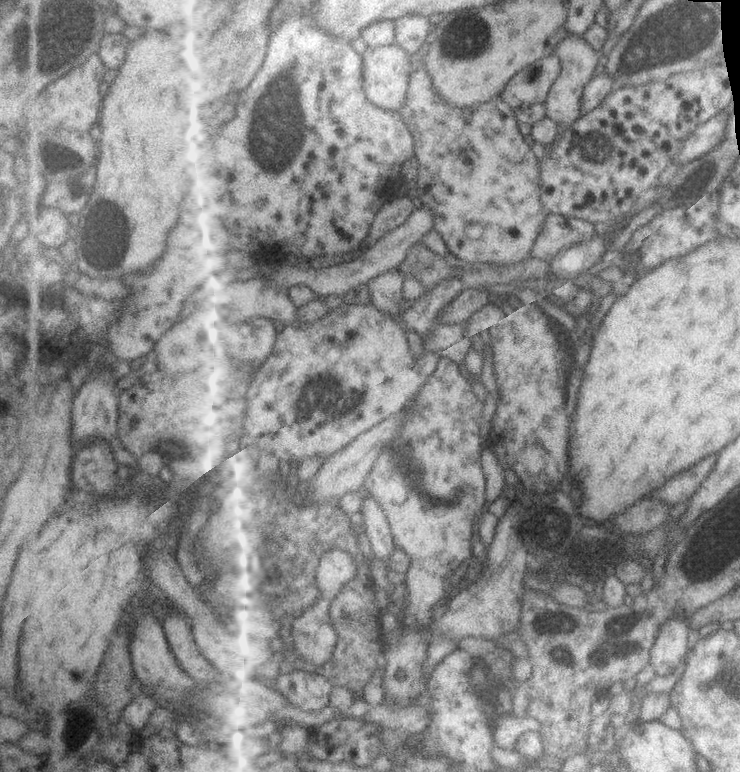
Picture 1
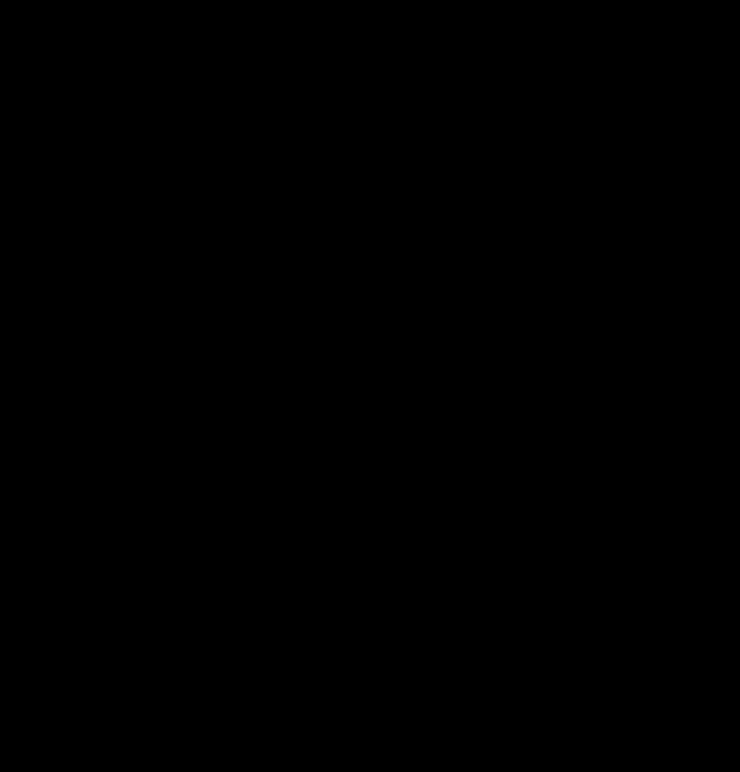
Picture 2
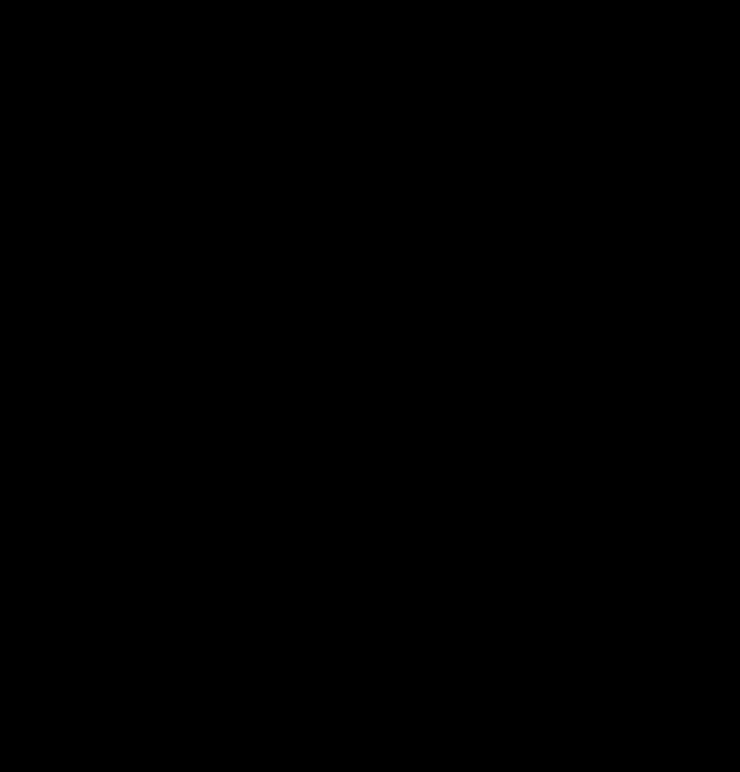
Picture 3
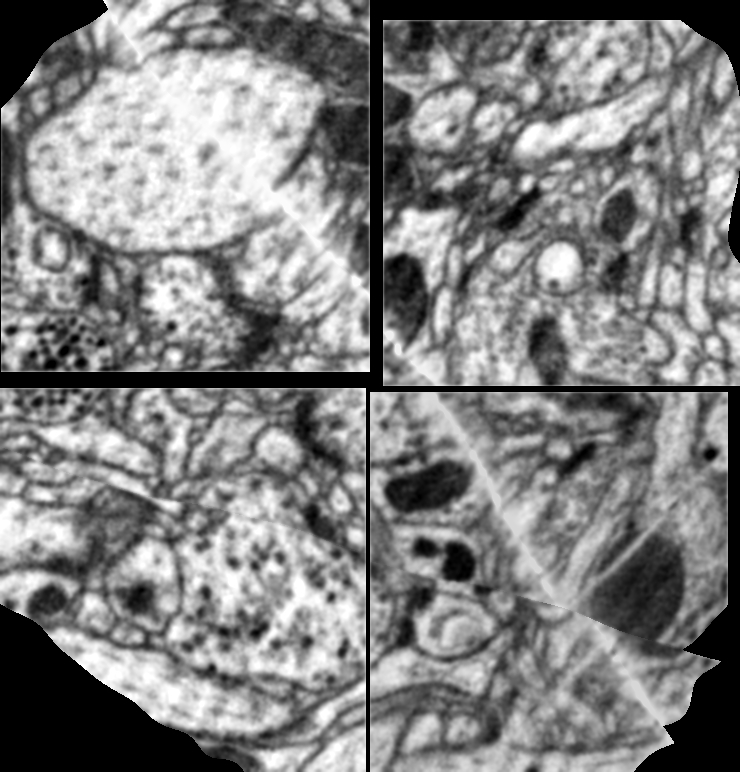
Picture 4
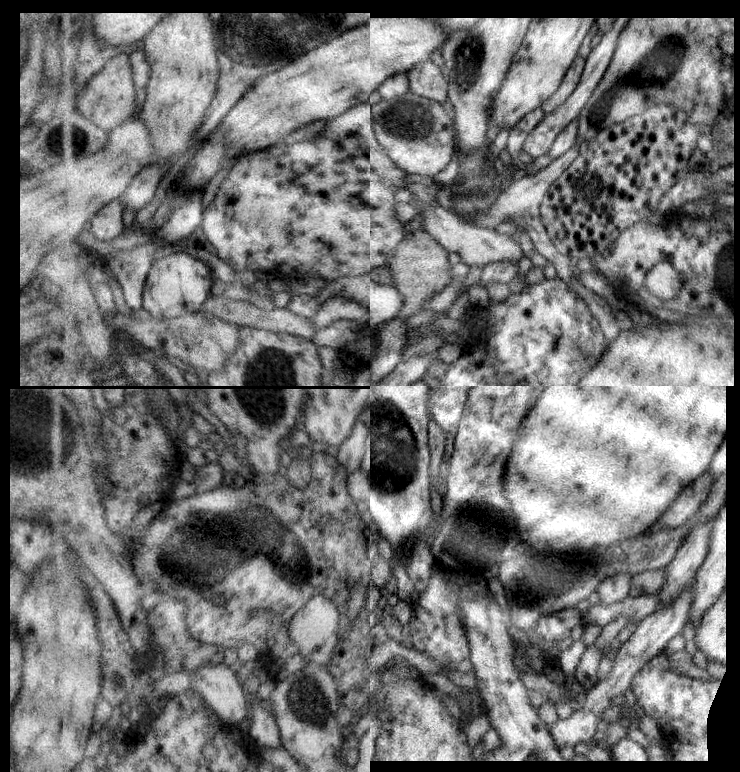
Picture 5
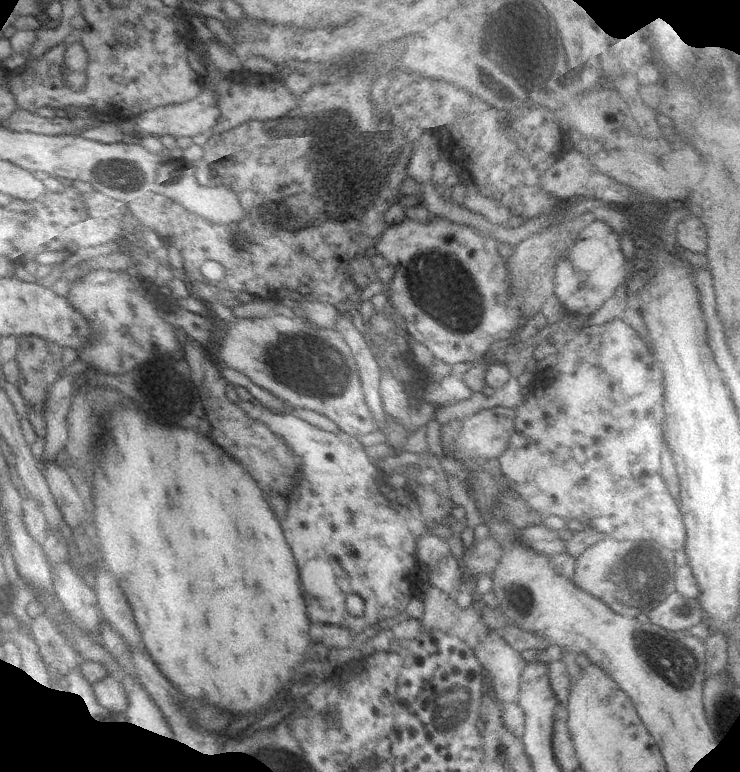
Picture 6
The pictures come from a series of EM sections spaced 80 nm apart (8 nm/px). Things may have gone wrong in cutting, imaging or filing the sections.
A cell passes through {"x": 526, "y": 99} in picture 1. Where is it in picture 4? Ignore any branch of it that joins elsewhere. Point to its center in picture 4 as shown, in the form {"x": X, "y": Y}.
{"x": 80, "y": 490}

